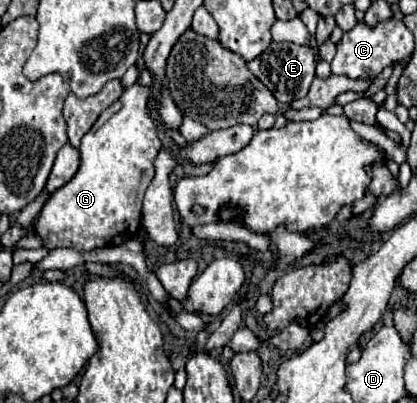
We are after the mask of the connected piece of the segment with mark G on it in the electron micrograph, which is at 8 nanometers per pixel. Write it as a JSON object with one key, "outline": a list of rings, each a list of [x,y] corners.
{"outline":[[[134,83],[130,89],[122,93],[122,97],[110,105],[98,121],[92,125],[92,129],[82,137],[80,145],[80,169],[76,175],[60,189],[56,189],[44,207],[40,209],[38,217],[32,223],[32,235],[40,237],[44,241],[46,249],[56,247],[72,247],[80,253],[92,251],[92,249],[104,249],[120,245],[140,231],[140,219],[142,219],[142,199],[148,189],[148,185],[154,179],[154,161],[160,151],[160,139],[158,131],[148,115],[146,99],[150,91],[138,83]]]}

